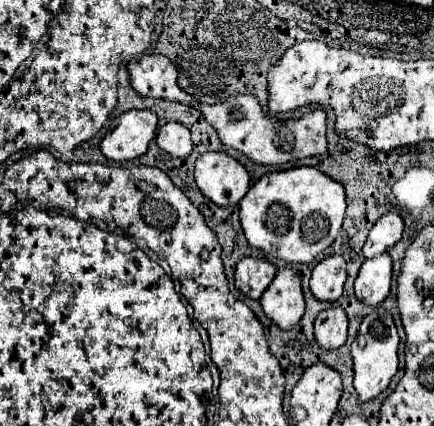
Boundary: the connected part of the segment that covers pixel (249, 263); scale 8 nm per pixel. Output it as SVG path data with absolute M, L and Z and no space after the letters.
M244 258L236 266L236 288L244 296L260 300L268 284L274 280L274 274L276 266L272 262L260 258Z

